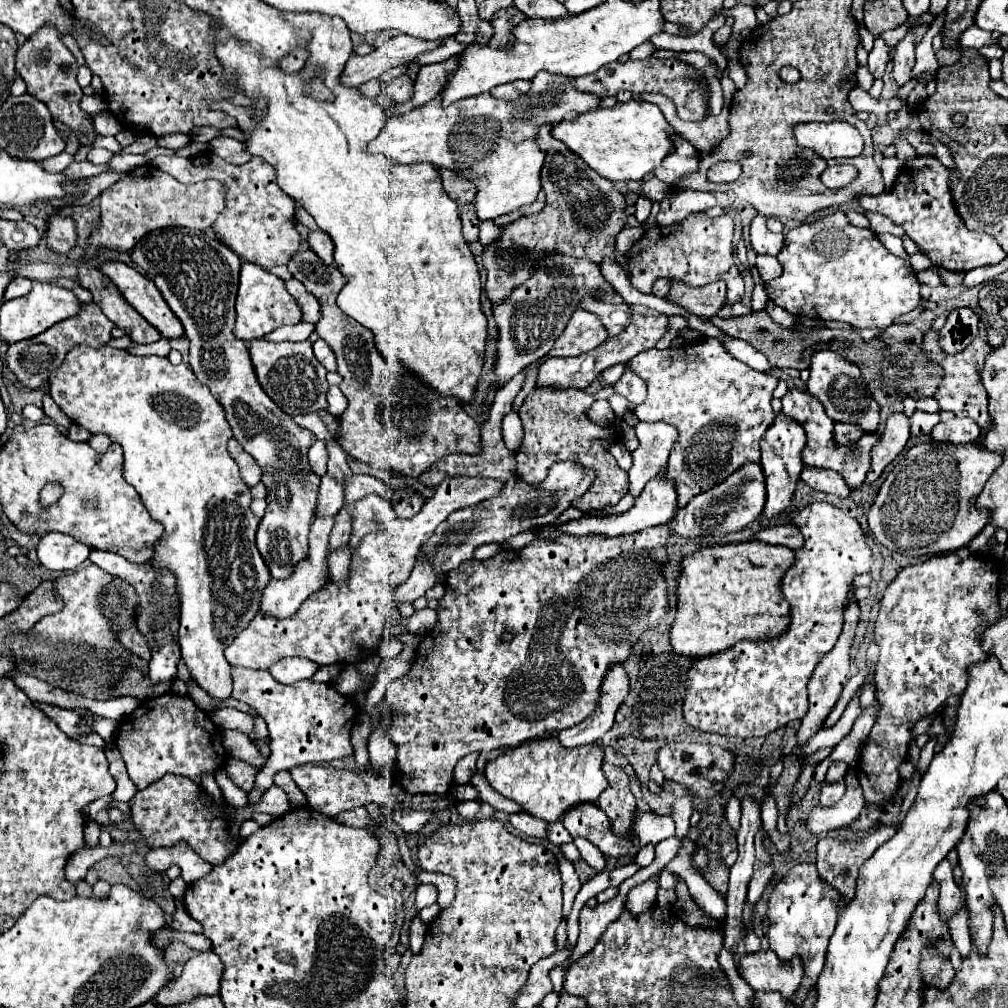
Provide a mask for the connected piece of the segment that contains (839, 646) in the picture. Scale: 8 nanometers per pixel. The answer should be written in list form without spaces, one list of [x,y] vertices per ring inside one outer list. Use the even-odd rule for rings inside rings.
[[[849,594],[847,606],[845,606],[843,632],[841,632],[837,644],[833,646],[833,650],[817,664],[817,668],[815,668],[811,680],[809,680],[809,686],[807,686],[807,688],[809,688],[809,712],[807,712],[807,716],[801,720],[801,728],[799,728],[799,732],[797,732],[797,746],[805,744],[815,732],[819,732],[819,730],[823,728],[823,722],[827,720],[829,712],[833,710],[835,702],[839,700],[843,686],[847,684],[847,674],[849,674],[849,666],[851,666],[849,646],[851,646],[851,640],[853,640],[853,634],[855,634],[857,618],[859,618],[859,604],[857,604],[857,600],[853,598],[853,594]]]

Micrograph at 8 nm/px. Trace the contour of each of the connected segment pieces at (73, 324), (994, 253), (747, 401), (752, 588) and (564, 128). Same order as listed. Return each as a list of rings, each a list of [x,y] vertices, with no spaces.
[[[81,302],[81,312],[75,314],[73,318],[65,318],[65,322],[57,322],[57,326],[51,326],[49,330],[45,330],[37,338],[29,338],[29,340],[21,340],[21,342],[11,344],[7,350],[7,366],[19,380],[27,380],[27,388],[35,390],[43,382],[47,382],[49,374],[53,370],[57,370],[57,366],[61,366],[65,354],[71,348],[75,348],[79,344],[87,344],[93,348],[105,346],[111,340],[113,328],[115,328],[113,322],[99,310],[97,304]]]
[[[915,156],[901,166],[891,190],[881,192],[877,198],[859,198],[865,210],[881,212],[899,224],[907,236],[925,252],[935,266],[953,272],[969,272],[977,266],[999,264],[1007,258],[997,240],[983,232],[971,232],[957,214],[957,206],[949,188],[949,170],[935,156]]]
[[[699,336],[697,340],[681,344],[679,348],[645,350],[629,362],[629,368],[647,384],[647,398],[635,408],[635,416],[641,422],[667,422],[679,432],[667,466],[667,478],[675,484],[679,508],[687,506],[693,496],[721,484],[745,462],[759,462],[759,442],[775,418],[771,408],[771,394],[779,382],[777,376],[757,372],[739,362],[725,350],[719,338],[711,336]]]
[[[759,540],[707,546],[681,558],[681,574],[677,578],[677,616],[671,624],[671,648],[679,656],[703,658],[727,650],[739,640],[759,640],[779,636],[789,626],[789,604],[781,596],[781,578],[793,562],[793,550],[771,546]]]
[[[631,100],[625,104],[617,102],[613,108],[585,112],[569,122],[563,120],[553,126],[551,134],[553,138],[567,144],[573,154],[577,154],[589,168],[593,168],[609,182],[639,182],[645,174],[653,172],[669,154],[669,134],[673,134],[673,128],[655,104]]]

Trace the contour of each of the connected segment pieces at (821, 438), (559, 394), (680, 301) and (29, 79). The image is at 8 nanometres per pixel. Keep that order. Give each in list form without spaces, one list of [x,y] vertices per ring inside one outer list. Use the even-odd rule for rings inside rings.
[[[789,388],[789,392],[781,398],[781,402],[783,402],[783,414],[797,420],[803,426],[803,430],[807,432],[807,446],[803,450],[803,464],[835,470],[845,478],[845,482],[851,490],[859,488],[865,482],[865,474],[867,474],[869,462],[871,462],[871,448],[879,440],[879,434],[863,434],[861,440],[851,448],[837,446],[833,440],[833,420],[825,414],[825,408],[821,406],[821,402],[817,398],[813,398],[809,392],[805,392],[801,388]]]
[[[537,386],[519,408],[519,418],[523,420],[523,440],[515,454],[517,476],[529,484],[541,482],[555,460],[575,460],[585,468],[593,468],[597,472],[595,482],[591,484],[589,492],[573,502],[573,506],[583,512],[615,506],[627,494],[627,472],[621,470],[615,458],[607,452],[607,446],[615,442],[621,432],[613,426],[599,428],[585,416],[585,410],[593,404],[593,400],[595,398],[583,390],[553,390]]]
[[[717,280],[703,288],[689,288],[685,284],[681,286],[679,282],[673,282],[665,300],[707,320],[707,316],[715,316],[719,312],[719,306],[725,300],[725,282]]]
[[[43,26],[37,34],[33,34],[17,52],[17,74],[25,80],[27,84],[27,92],[41,100],[49,110],[51,116],[59,122],[63,122],[79,140],[81,146],[89,146],[95,142],[95,138],[99,136],[95,132],[95,126],[91,122],[91,116],[81,110],[79,102],[83,98],[83,90],[77,84],[77,60],[75,56],[69,52],[69,48],[61,42],[61,38],[57,38],[57,30],[53,26]]]

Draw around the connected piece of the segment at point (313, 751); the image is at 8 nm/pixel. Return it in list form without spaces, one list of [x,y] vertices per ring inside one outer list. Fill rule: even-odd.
[[[231,666],[231,676],[233,676],[233,698],[247,702],[251,708],[255,708],[257,714],[261,714],[261,718],[265,718],[265,724],[267,724],[269,736],[271,736],[271,756],[267,760],[267,766],[257,774],[255,786],[267,790],[269,786],[273,786],[275,772],[289,770],[295,764],[323,764],[323,762],[331,762],[335,758],[353,754],[351,730],[353,730],[353,724],[357,722],[357,708],[351,700],[347,700],[345,696],[335,692],[329,684],[323,686],[323,684],[317,684],[311,680],[301,680],[301,682],[285,686],[285,684],[279,684],[277,680],[273,680],[273,676],[269,672],[255,672],[255,670],[237,668],[237,666]]]

